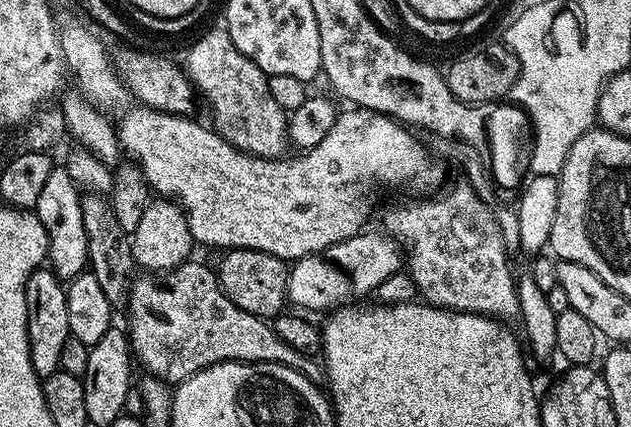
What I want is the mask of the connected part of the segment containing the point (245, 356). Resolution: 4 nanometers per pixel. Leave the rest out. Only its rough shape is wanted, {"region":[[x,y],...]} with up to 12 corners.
{"region":[[196,260],[134,277],[127,333],[152,377],[281,362],[325,382]]}

